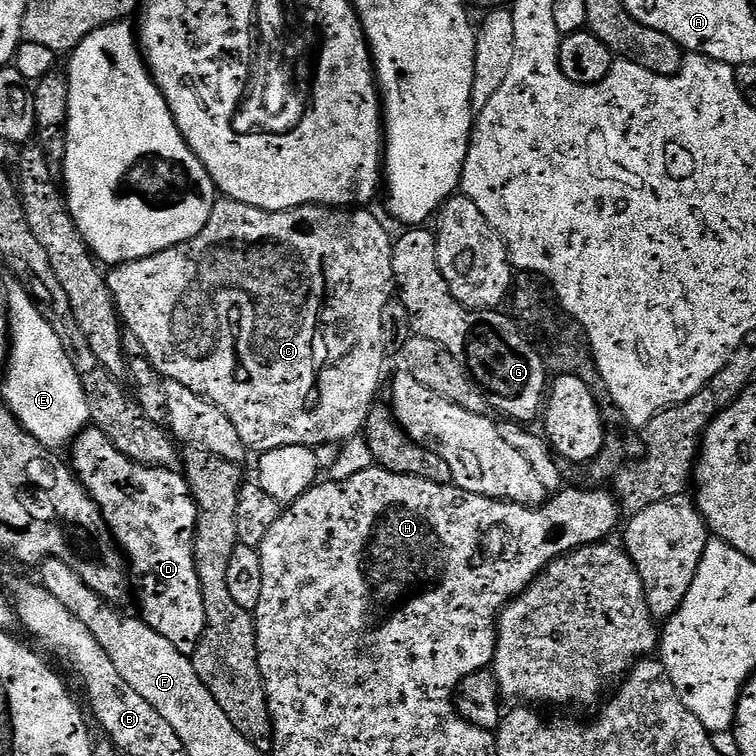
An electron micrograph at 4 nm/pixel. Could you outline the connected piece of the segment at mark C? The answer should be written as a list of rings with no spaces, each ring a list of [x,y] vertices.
[[[217,199],[216,205],[212,207],[212,213],[206,222],[206,226],[193,240],[187,240],[185,244],[179,244],[178,246],[170,246],[170,250],[162,250],[158,254],[150,254],[150,258],[117,264],[107,273],[108,285],[112,291],[113,298],[116,300],[116,311],[120,314],[123,327],[127,331],[132,332],[134,338],[138,338],[138,342],[142,342],[144,355],[147,356],[148,361],[154,366],[154,370],[158,370],[160,377],[164,380],[178,382],[182,386],[186,386],[186,390],[194,390],[194,394],[198,394],[210,401],[214,406],[218,406],[226,414],[226,418],[230,418],[230,422],[234,422],[238,435],[242,437],[245,449],[252,451],[253,448],[253,453],[256,454],[278,450],[278,446],[306,446],[307,448],[315,449],[322,444],[340,444],[352,437],[359,437],[363,433],[364,423],[370,414],[370,410],[377,403],[376,395],[380,392],[380,379],[384,376],[386,349],[384,347],[384,339],[382,338],[382,310],[386,310],[386,302],[394,299],[394,289],[396,287],[394,258],[392,257],[393,233],[388,233],[384,229],[383,222],[374,213],[368,211],[372,210],[325,208],[318,204],[307,204],[305,208],[291,208],[285,212],[267,212],[258,206],[246,206],[237,200]]]

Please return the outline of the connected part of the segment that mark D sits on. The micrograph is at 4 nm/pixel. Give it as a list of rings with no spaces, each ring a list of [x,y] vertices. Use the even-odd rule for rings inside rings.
[[[95,426],[79,432],[70,445],[70,451],[70,467],[76,473],[77,480],[104,515],[108,531],[130,565],[131,575],[140,576],[140,608],[144,611],[144,623],[162,634],[162,638],[166,638],[166,642],[173,644],[180,652],[195,652],[206,626],[206,610],[196,569],[196,523],[200,511],[196,508],[188,481],[172,468],[150,468],[126,458],[126,454],[122,454],[122,450],[118,450],[114,442],[110,442],[110,438],[106,438],[106,434]]]

